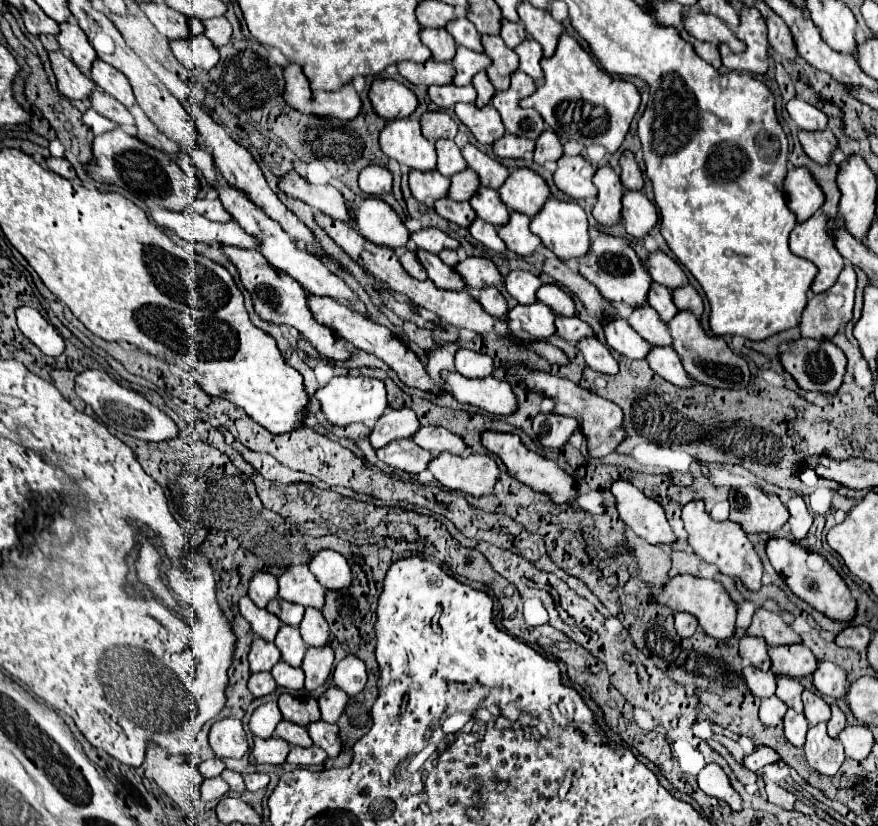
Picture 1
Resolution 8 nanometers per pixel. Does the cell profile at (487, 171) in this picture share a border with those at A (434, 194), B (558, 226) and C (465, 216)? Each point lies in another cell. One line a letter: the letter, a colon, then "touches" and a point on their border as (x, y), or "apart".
A: apart
B: apart
C: apart

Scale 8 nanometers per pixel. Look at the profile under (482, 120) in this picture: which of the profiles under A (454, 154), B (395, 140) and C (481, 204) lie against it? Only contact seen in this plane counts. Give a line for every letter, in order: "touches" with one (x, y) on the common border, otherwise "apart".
A: apart
B: apart
C: apart

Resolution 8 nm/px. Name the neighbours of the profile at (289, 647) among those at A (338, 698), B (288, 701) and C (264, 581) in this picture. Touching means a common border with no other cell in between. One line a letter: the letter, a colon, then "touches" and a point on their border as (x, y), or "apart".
A: apart
B: apart
C: apart

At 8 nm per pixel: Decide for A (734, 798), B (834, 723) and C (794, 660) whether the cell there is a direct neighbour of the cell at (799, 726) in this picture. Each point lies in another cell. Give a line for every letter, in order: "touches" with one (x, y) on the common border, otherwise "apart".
A: apart
B: apart
C: apart

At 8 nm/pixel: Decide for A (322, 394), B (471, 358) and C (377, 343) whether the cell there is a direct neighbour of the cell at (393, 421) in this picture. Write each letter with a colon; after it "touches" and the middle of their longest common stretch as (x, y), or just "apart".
A: touches (379, 416)
B: apart
C: apart

